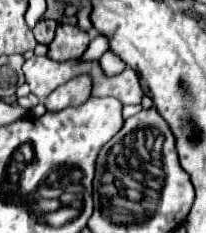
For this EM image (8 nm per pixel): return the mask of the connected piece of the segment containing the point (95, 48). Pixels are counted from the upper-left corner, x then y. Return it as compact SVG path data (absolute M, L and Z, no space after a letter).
M95 35L91 39L91 45L87 47L87 51L83 53L83 57L79 57L79 61L99 61L107 49L109 49L107 39L103 35Z

